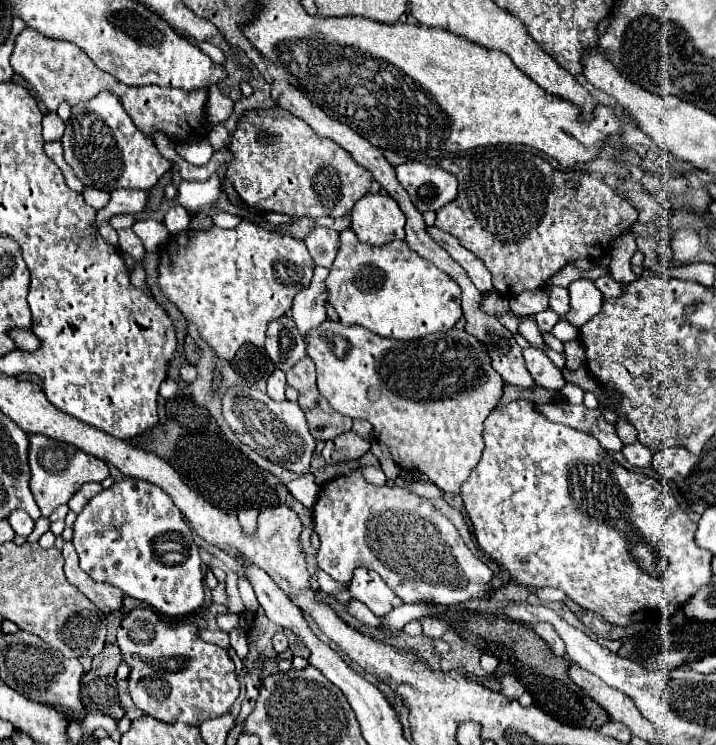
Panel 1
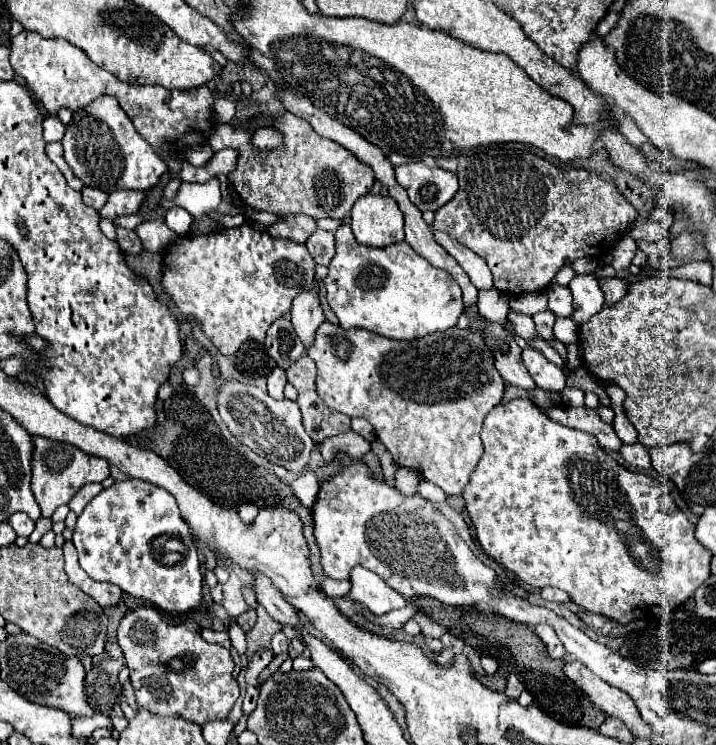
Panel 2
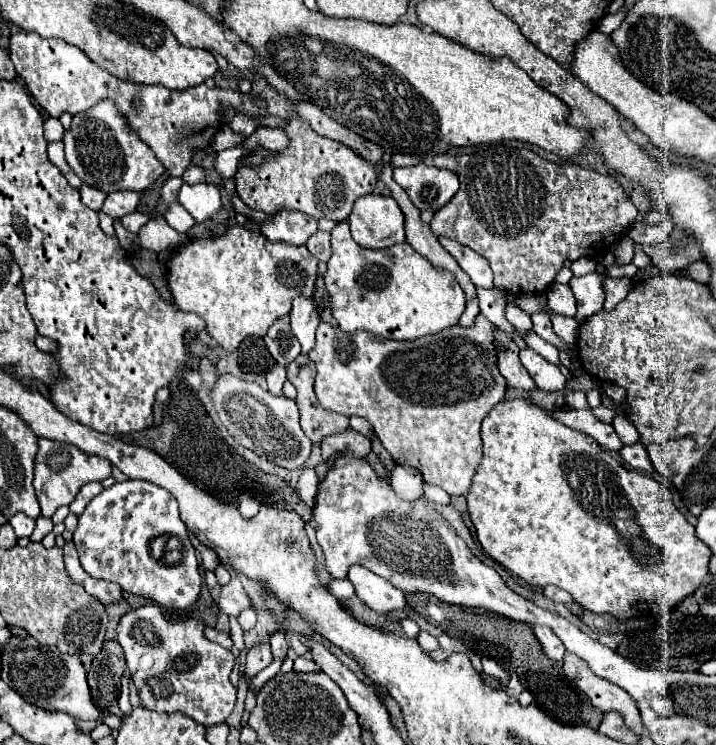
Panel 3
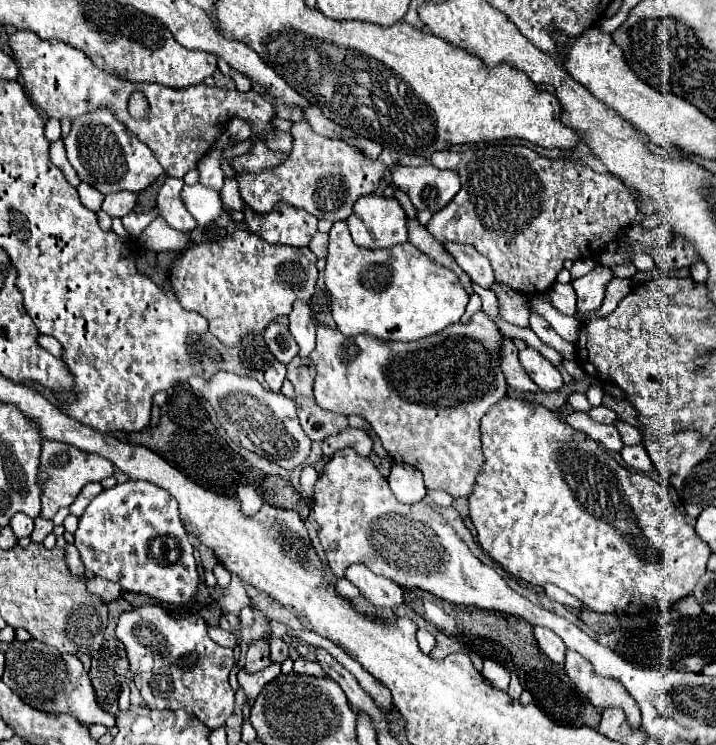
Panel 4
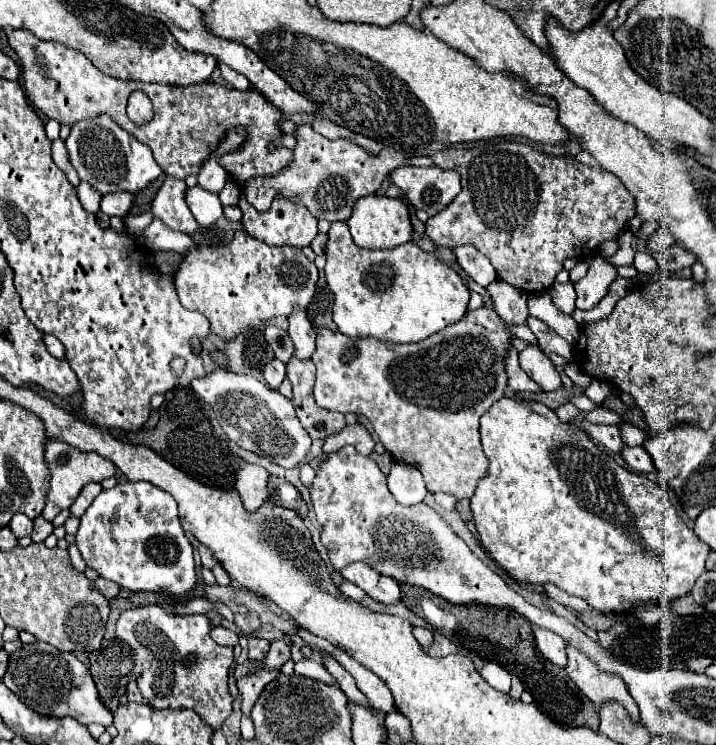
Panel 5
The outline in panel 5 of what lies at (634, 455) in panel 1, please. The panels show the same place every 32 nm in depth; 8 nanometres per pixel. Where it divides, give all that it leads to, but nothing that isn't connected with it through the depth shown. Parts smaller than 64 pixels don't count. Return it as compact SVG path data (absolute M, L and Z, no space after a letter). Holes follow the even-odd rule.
M626 446L626 448L622 450L622 458L624 458L626 464L632 466L636 472L654 472L654 470L656 470L656 466L654 466L650 454L644 450L644 446L634 446L634 448Z

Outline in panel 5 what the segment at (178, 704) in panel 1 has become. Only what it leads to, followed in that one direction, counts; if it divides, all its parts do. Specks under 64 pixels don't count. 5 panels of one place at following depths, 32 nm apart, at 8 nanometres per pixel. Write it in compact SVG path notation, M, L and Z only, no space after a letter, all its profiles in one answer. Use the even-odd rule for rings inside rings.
M150 604L144 608L132 608L120 614L116 622L116 636L130 644L134 652L134 676L138 682L138 688L146 702L154 708L178 708L186 706L192 708L196 714L202 716L202 720L212 726L220 728L224 720L232 712L232 698L228 694L228 672L234 664L234 650L230 646L220 646L210 638L212 624L204 614L192 614L192 616L176 616L172 612L166 612L164 608Z

